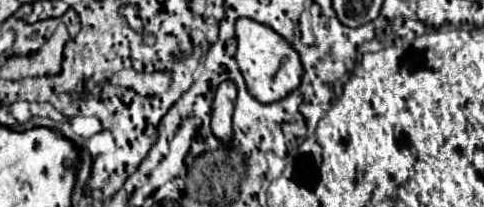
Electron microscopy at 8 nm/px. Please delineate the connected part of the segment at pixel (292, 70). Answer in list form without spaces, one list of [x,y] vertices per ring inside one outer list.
[[[240,18],[236,22],[236,40],[238,40],[236,60],[252,98],[256,98],[262,104],[270,104],[270,102],[286,98],[292,90],[300,86],[304,70],[302,70],[298,54],[270,26],[258,24],[250,18]]]

